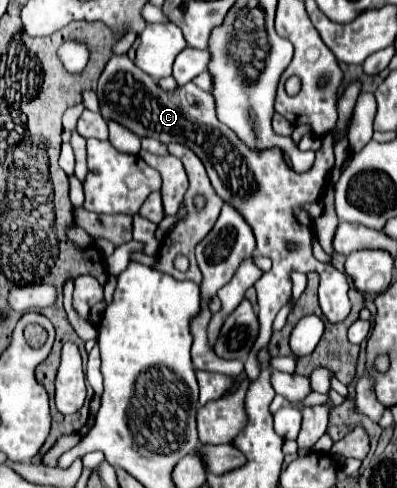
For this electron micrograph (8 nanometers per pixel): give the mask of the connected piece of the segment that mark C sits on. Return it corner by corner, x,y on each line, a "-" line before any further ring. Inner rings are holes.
121,54
121,56
113,56
109,60
109,64
105,66
101,78
99,78
99,88
97,88
97,96
99,96
99,102
101,102
101,114
105,120
115,120
119,124
123,124
125,128
129,128
131,132
135,132
137,136
151,136
155,140
163,140
165,144
167,142
179,142
179,144
185,144
187,148
191,148
199,158
201,162
205,164
207,168
207,174
209,174
209,180
217,192
217,196
231,204
235,210
239,210
239,214
247,220
247,224
251,226
253,234
255,234
255,240
257,240
257,254
259,256
267,256
271,258
273,262
273,268
269,272
265,272
259,282
255,282
255,290
257,290
257,304
259,304
259,338
255,342
255,348
251,350
251,356
245,360
245,374
249,380
255,380
259,376
259,364
255,360
255,352
265,346
271,338
271,324
277,316
277,312
289,304
291,300
291,272
317,272
321,280
321,310
325,314
325,318
331,322
331,324
337,324
337,322
343,322
349,312
351,312
351,300
347,296
349,292
349,280
343,272
339,272
335,266
329,266
329,264
321,264
315,256
313,256
313,220
311,220
311,214
305,210
305,204
309,202
317,202
321,200
323,192
325,192
325,186
327,186
327,172
331,172
333,168
333,136
327,134
327,136
321,136
321,148
317,150
317,158
315,158
315,164
311,170
307,172
301,172
297,174
293,168
289,168
284,153
281,152
281,148
267,148
263,152
255,152
251,148
247,148
247,144
243,144
235,132
231,132
225,124
221,124
215,116
215,98
211,96
211,92
205,92
201,90
197,84
185,84
181,88
175,88
173,92
165,92
161,90
155,80
151,76
147,76
145,72
141,72
131,60
127,54
-
285,242
297,242
299,248
297,250
287,250
285,248

